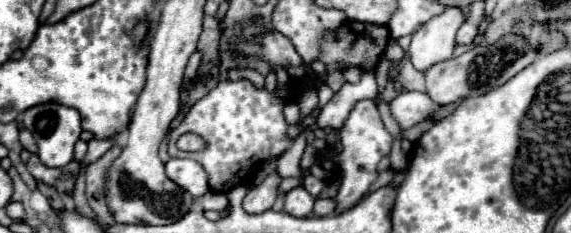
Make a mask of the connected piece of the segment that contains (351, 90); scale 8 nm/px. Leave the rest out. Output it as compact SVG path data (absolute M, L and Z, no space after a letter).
M363 72L361 74L361 82L359 84L343 84L343 88L335 94L335 98L331 98L325 108L319 114L319 120L316 121L317 126L321 128L335 128L339 130L345 120L349 118L349 112L353 110L353 106L361 100L375 100L379 94L377 90L377 82L375 76L371 72Z

